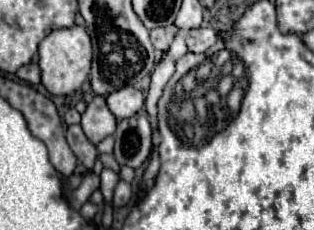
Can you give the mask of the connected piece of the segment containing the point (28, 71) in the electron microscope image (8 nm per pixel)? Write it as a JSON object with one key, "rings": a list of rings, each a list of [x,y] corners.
{"rings":[[[29,63],[29,65],[23,65],[19,71],[17,71],[17,77],[21,81],[27,81],[29,85],[39,85],[39,69],[35,63]]]}

